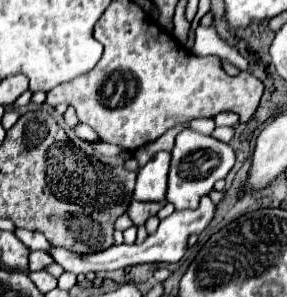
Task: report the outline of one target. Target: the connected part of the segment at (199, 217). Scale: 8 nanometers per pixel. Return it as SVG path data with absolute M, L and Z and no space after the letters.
M204 196L196 210L176 210L170 218L164 218L160 222L158 230L154 234L150 234L142 244L134 244L134 246L120 244L120 246L108 248L106 252L96 252L96 254L90 254L90 256L80 256L80 254L70 252L70 250L66 250L62 246L50 246L48 254L66 272L74 272L74 274L88 274L88 272L100 272L100 270L118 270L118 268L128 268L128 266L136 266L136 264L178 262L186 252L188 236L190 234L200 234L212 222L214 212L216 212L216 204L208 196Z

